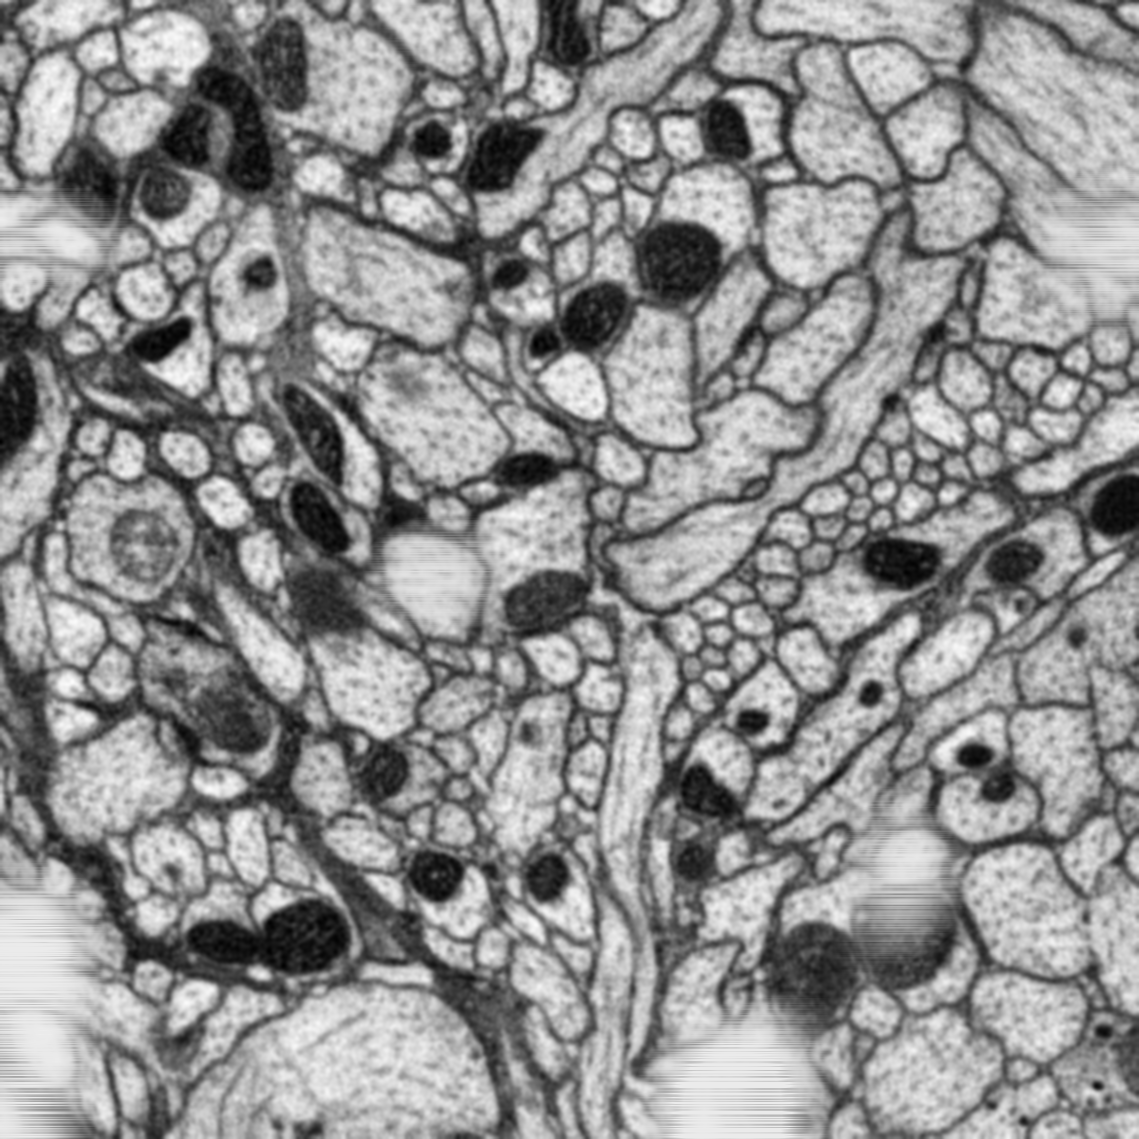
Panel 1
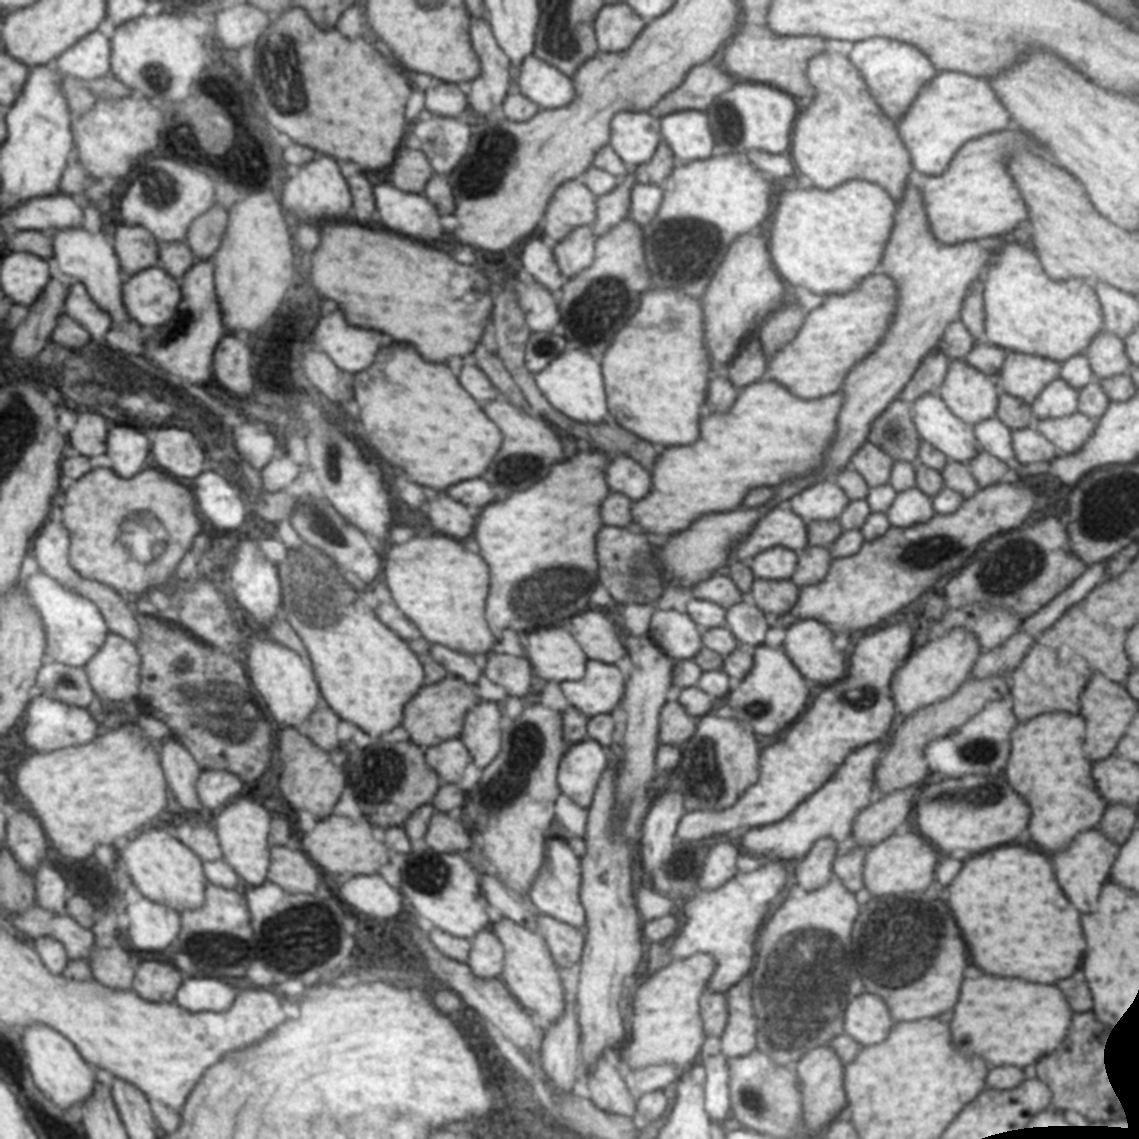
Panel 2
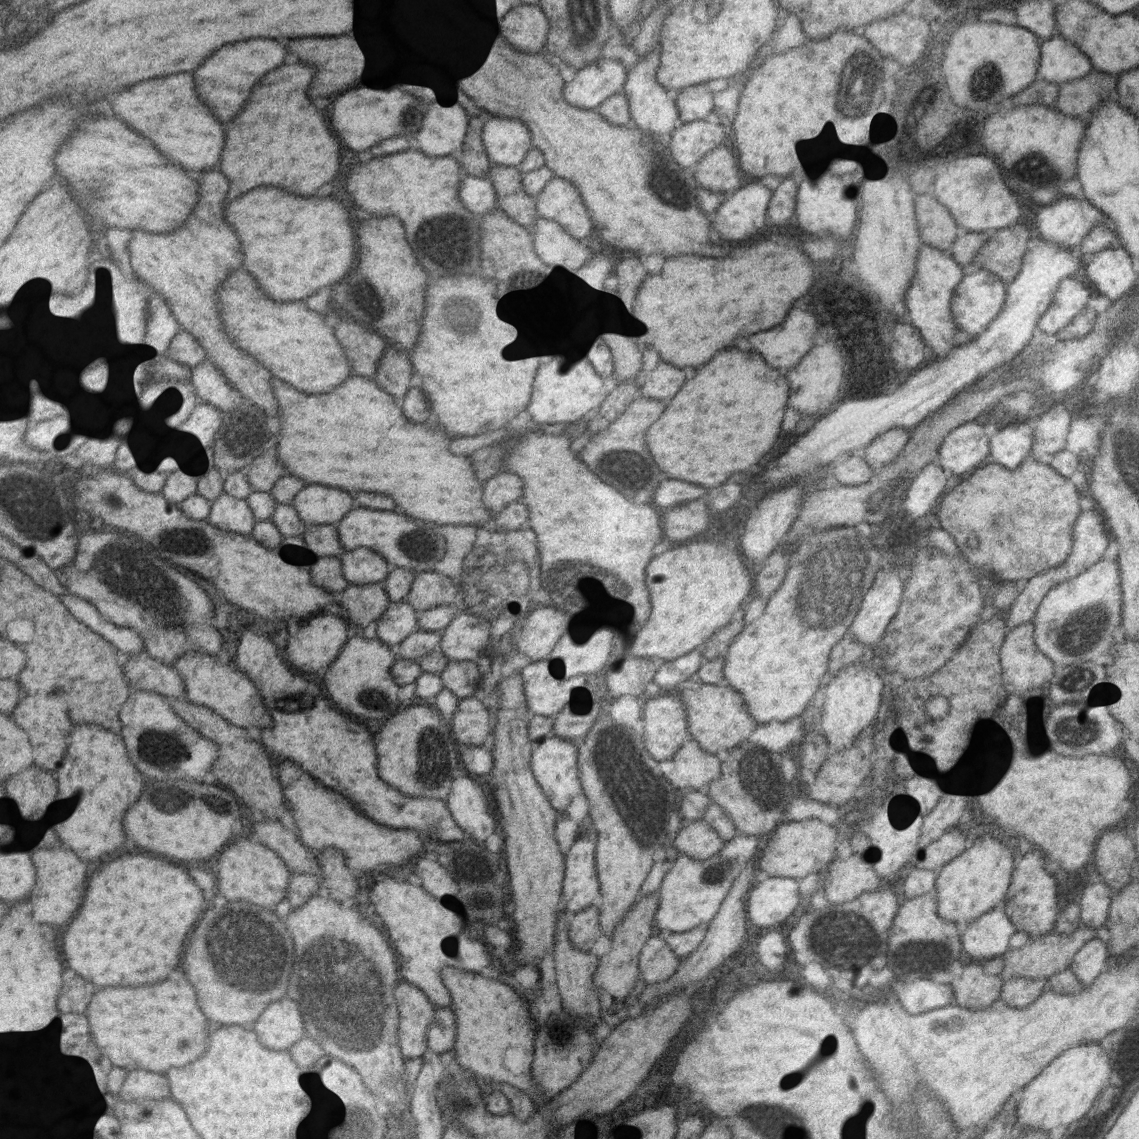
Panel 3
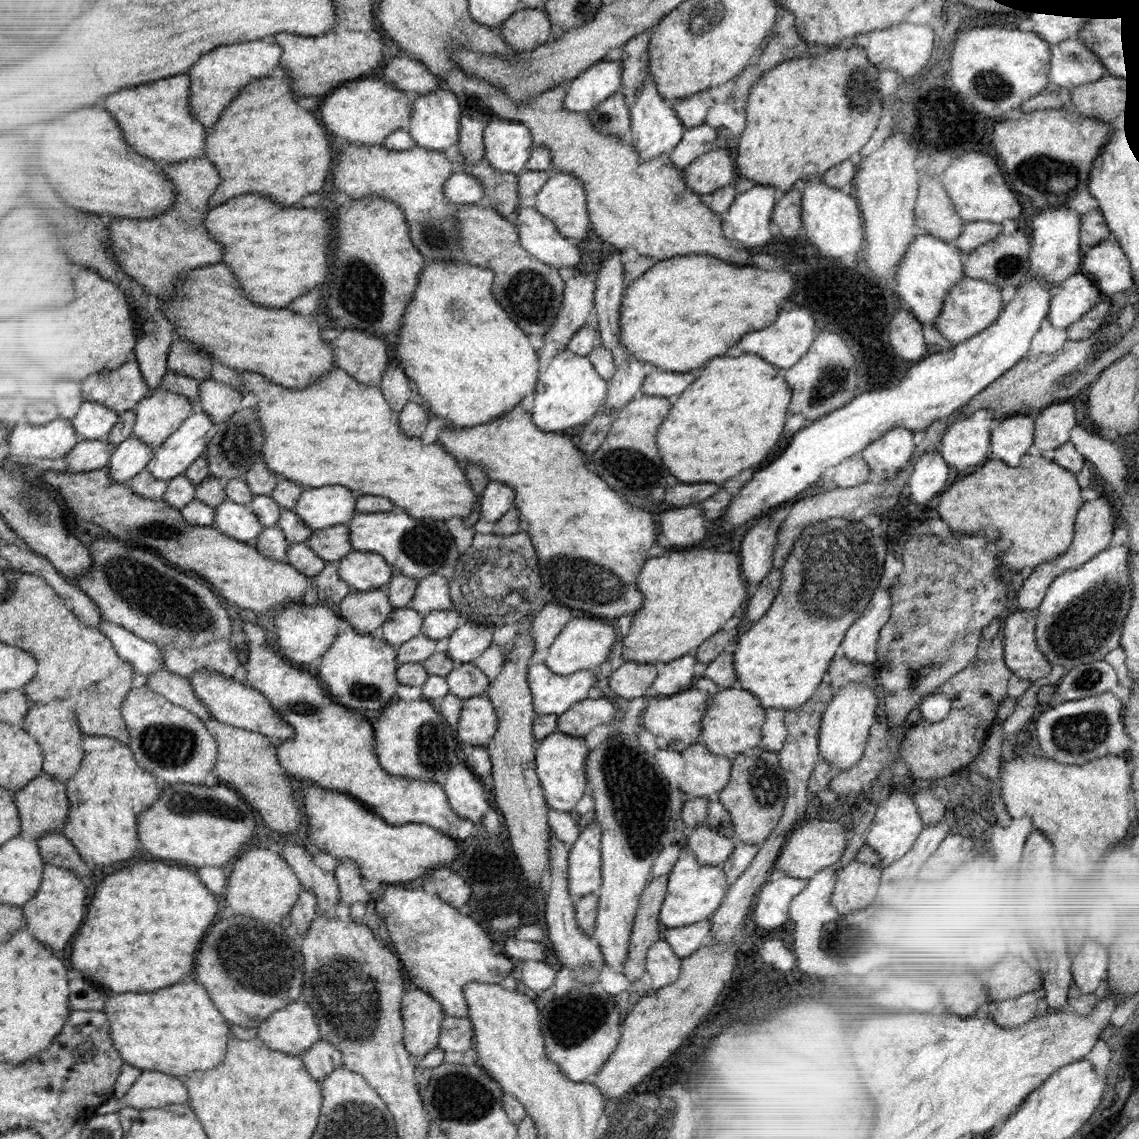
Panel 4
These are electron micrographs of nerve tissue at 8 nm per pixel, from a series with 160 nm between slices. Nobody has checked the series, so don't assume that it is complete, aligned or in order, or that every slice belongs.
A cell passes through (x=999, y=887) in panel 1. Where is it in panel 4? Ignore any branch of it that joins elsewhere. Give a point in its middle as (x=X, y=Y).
(x=141, y=933)

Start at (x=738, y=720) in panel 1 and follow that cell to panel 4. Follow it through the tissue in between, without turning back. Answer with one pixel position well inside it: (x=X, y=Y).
(x=358, y=671)

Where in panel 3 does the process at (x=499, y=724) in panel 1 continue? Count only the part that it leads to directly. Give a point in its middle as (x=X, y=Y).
(x=665, y=723)

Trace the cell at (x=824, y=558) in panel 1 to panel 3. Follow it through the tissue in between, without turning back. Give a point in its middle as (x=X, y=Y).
(x=326, y=572)

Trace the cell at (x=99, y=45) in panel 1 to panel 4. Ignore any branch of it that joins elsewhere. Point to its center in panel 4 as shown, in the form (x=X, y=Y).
(x=1070, y=64)

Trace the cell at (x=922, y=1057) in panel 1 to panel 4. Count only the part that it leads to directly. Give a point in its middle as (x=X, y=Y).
(x=259, y=1108)

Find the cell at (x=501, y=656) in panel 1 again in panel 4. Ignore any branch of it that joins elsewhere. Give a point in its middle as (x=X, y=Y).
(x=631, y=680)

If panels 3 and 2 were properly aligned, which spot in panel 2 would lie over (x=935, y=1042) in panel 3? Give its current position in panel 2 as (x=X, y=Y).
(x=203, y=1042)

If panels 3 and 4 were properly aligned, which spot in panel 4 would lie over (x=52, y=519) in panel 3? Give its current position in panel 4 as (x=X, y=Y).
(x=52, y=519)

